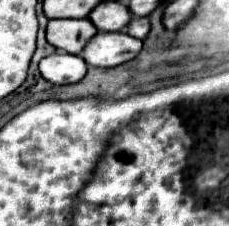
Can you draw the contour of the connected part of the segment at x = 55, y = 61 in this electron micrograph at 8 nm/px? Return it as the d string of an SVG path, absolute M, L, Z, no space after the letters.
M54 53L40 61L40 73L54 85L78 83L86 75L86 61L80 55Z

